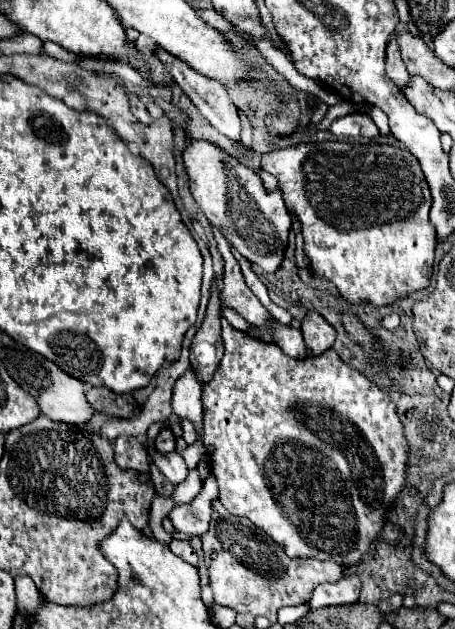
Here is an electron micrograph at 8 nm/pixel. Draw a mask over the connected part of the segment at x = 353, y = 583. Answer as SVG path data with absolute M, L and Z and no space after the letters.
M345 575L334 583L318 585L308 605L310 609L318 609L318 607L328 607L328 605L352 604L358 601L360 592L360 578L355 575Z

